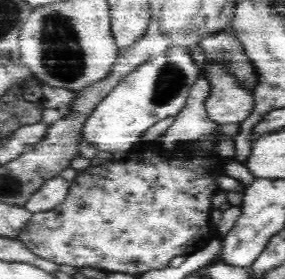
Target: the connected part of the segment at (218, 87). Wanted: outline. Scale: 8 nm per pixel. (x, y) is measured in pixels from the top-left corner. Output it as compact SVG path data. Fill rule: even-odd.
M207 65L207 80L210 91L204 106L209 119L215 123L242 122L255 108L253 88L239 87L236 77L225 71L225 65Z

